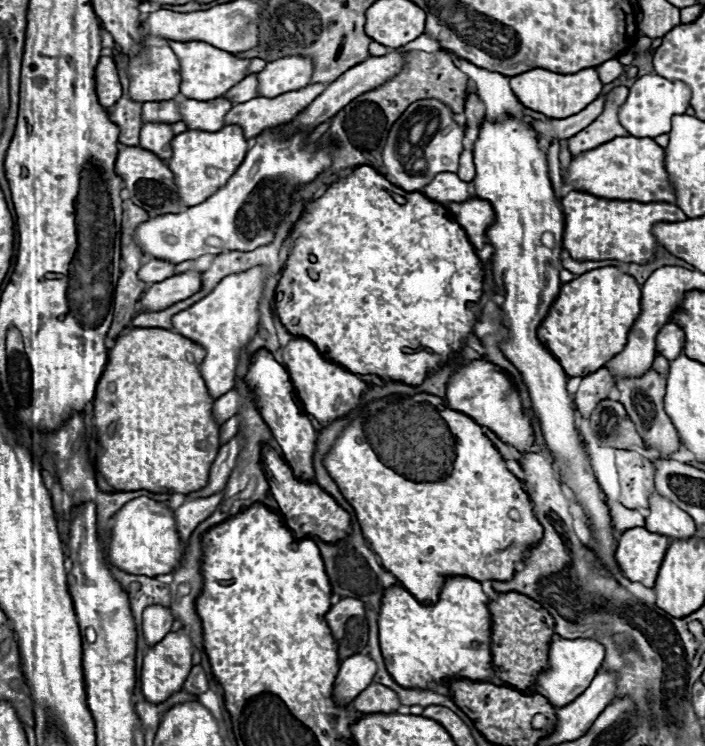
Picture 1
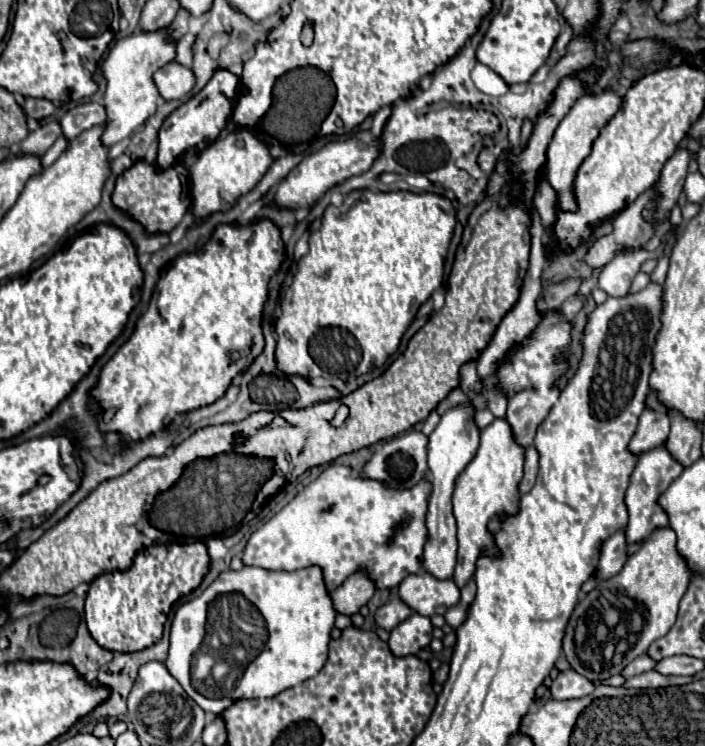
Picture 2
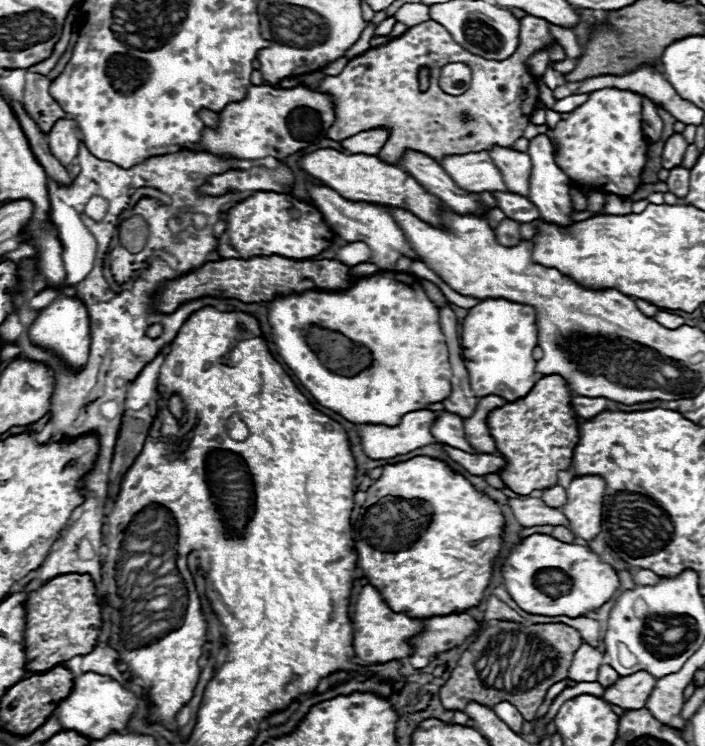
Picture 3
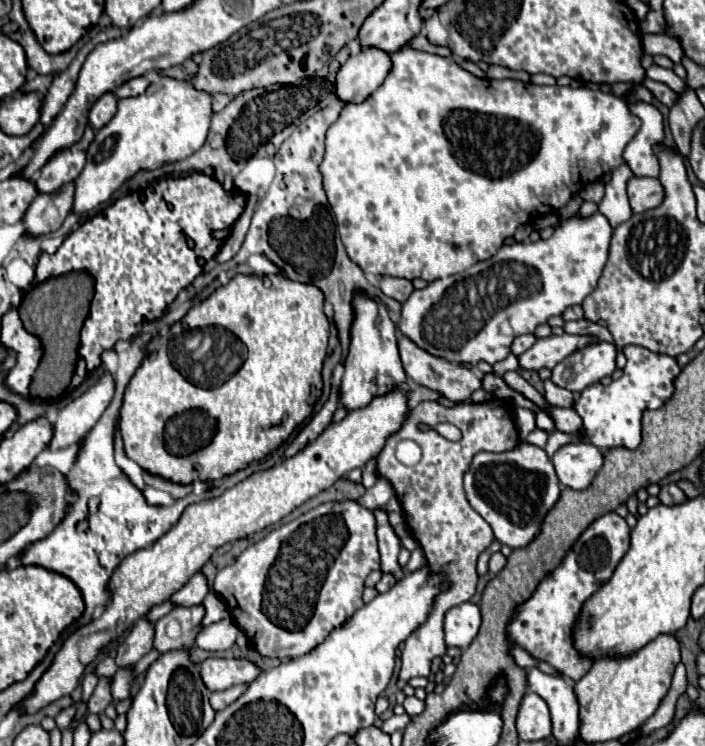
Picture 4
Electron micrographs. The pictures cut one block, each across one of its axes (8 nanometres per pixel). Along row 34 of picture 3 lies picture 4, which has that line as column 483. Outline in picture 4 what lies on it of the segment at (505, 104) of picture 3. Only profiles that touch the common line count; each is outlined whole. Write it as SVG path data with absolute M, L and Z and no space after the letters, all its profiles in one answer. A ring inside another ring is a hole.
M492 398L490 402L458 402L456 406L448 408L438 402L420 402L404 422L402 430L394 434L384 450L376 456L376 476L384 478L392 484L404 512L404 520L412 536L424 550L428 568L432 574L444 574L448 586L440 590L434 598L432 610L422 626L418 626L406 640L402 650L402 670L398 678L398 688L406 686L414 676L430 676L432 660L436 656L446 654L442 620L444 614L468 602L476 592L476 560L478 556L492 544L494 534L492 528L484 522L484 518L472 510L466 496L462 494L462 478L468 472L468 466L474 454L486 452L508 452L518 446L520 434L514 424L514 408L510 402ZM440 422L450 422L460 428L462 438L458 442L450 442L442 438L434 426ZM420 424L426 424L428 430L422 432ZM400 440L414 440L422 448L422 458L416 466L404 466L396 460L394 450Z

